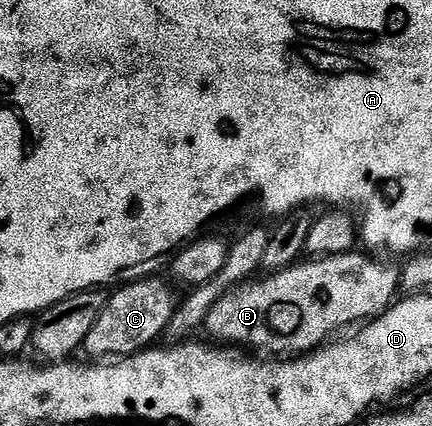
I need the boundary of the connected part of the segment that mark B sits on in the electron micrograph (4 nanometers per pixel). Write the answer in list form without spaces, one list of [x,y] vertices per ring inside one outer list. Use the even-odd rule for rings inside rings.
[[[360,250],[321,255],[319,258],[297,262],[290,268],[283,268],[281,272],[265,275],[265,280],[256,278],[251,282],[238,284],[225,296],[220,296],[218,302],[214,302],[208,317],[204,319],[203,331],[209,332],[213,341],[223,342],[228,346],[243,346],[248,350],[256,347],[257,353],[271,354],[276,358],[295,358],[307,354],[321,347],[331,337],[328,336],[331,332],[336,332],[347,324],[359,325],[361,322],[375,320],[387,308],[392,307],[400,288],[401,269],[391,268],[380,260],[383,259]]]

